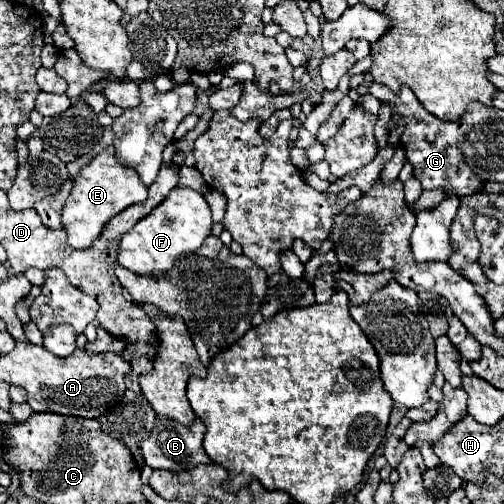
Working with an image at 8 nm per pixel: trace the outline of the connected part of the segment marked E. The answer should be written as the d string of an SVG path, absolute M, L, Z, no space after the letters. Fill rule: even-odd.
M108 146L104 152L100 152L90 162L90 166L86 166L86 170L80 174L80 178L74 180L72 194L66 200L66 206L62 212L62 224L68 232L70 246L74 246L78 250L92 246L92 242L100 238L104 226L108 224L108 220L112 216L120 214L122 210L126 210L132 204L144 202L146 196L148 196L148 188L142 184L138 172L118 164L114 148Z

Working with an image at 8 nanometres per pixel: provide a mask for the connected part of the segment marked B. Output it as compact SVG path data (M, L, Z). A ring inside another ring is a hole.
M156 418L156 426L150 438L142 442L142 454L146 458L146 464L154 470L170 470L170 472L190 470L198 464L214 464L212 458L202 448L204 434L206 434L206 426L200 420L196 420L192 426L182 426L168 418Z

